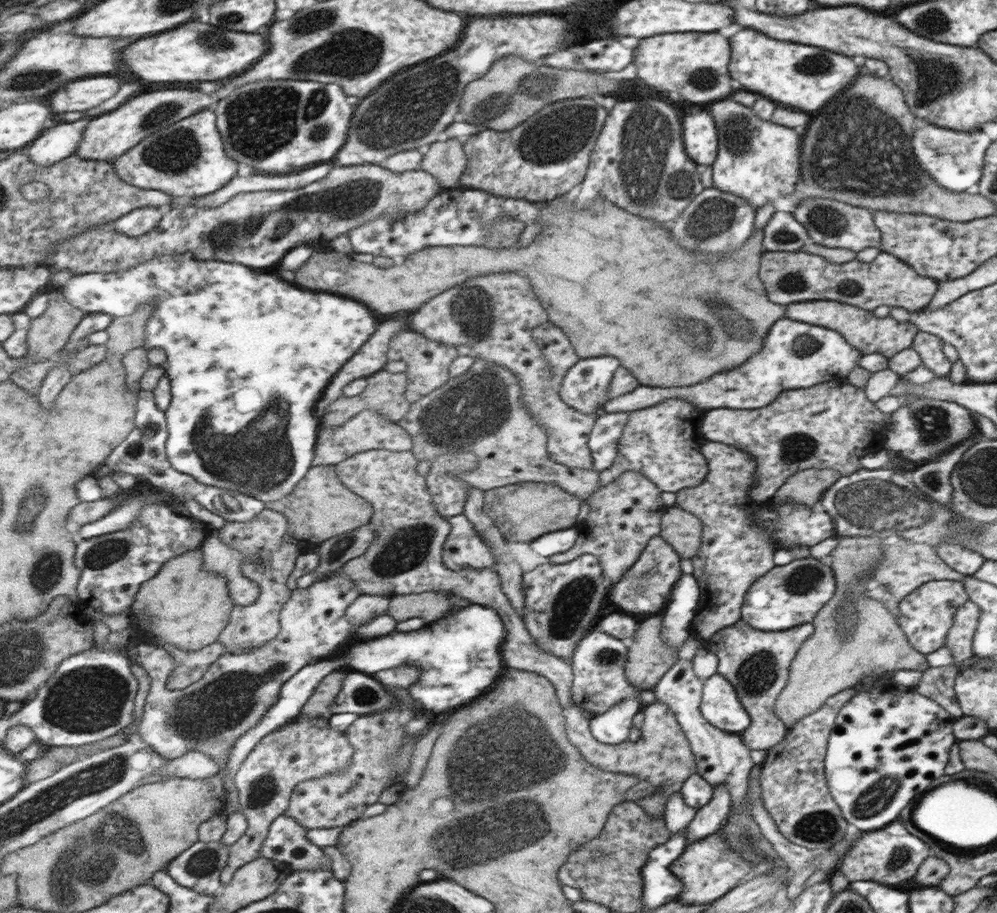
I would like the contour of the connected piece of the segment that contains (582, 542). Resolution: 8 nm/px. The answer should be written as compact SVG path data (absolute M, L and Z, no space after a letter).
M624 472L615 483L598 488L586 499L590 511L578 529L580 537L566 552L549 556L548 562L566 564L581 555L592 554L598 557L604 578L616 584L638 562L648 543L663 532L663 516L669 506L662 500L662 495L659 486L644 474Z

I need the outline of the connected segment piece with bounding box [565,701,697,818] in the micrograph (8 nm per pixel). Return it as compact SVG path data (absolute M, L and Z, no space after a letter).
M657 701L656 703L646 705L643 712L645 715L643 725L641 726L642 735L640 739L637 742L629 741L628 743L616 744L614 746L602 744L602 742L596 740L591 732L590 717L585 709L574 704L573 706L567 706L565 710L566 737L568 737L570 743L579 749L582 758L590 761L596 768L603 769L606 772L619 772L620 774L637 776L639 782L628 792L626 800L642 805L646 812L650 813L651 816L655 816L655 818L666 815L666 804L671 796L681 792L683 784L687 782L690 776L697 772L695 755L691 751L691 742L687 740L686 733L679 723L674 709L670 709L668 704L662 704Z

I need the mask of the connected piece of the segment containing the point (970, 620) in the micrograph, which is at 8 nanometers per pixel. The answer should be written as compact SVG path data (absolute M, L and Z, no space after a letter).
M969 601L957 610L946 644L954 658L954 666L959 667L963 660L972 657L972 636L975 636L981 616L980 606Z

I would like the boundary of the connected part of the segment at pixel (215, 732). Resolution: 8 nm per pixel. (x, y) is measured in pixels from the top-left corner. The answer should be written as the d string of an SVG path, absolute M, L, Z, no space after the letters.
M334 575L329 579L317 581L307 589L297 588L290 603L283 608L281 619L283 631L271 643L256 650L244 653L226 653L212 662L205 677L188 688L176 690L169 687L170 675L177 667L175 658L161 645L136 638L128 644L128 654L148 672L151 678L150 690L145 704L145 713L141 720L140 734L144 741L151 744L167 760L186 756L194 750L209 754L214 760L221 760L226 752L256 728L263 718L279 703L284 685L299 674L303 668L318 660L334 654L350 638L350 607L359 597L358 587L348 575Z

